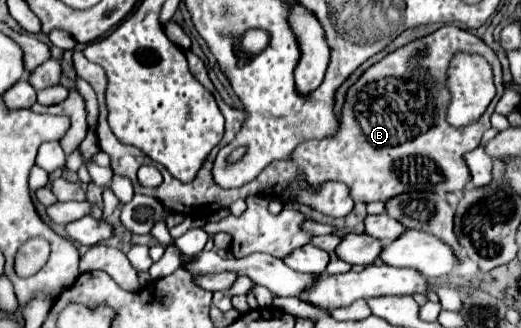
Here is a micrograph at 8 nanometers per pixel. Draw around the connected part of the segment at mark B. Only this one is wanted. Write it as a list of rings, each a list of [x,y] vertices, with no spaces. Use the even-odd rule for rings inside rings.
[[[441,26],[439,30],[413,40],[395,52],[387,54],[383,60],[375,62],[369,66],[359,80],[347,90],[345,104],[343,104],[343,114],[341,114],[341,124],[333,136],[321,138],[321,140],[307,140],[299,144],[293,150],[293,156],[289,160],[279,160],[271,162],[251,182],[243,184],[241,188],[233,190],[221,190],[213,176],[211,176],[211,166],[213,166],[213,152],[199,170],[197,178],[189,184],[177,182],[165,166],[153,162],[147,158],[139,148],[121,144],[109,124],[107,124],[107,106],[105,106],[105,88],[107,88],[107,78],[105,72],[99,64],[89,62],[81,50],[73,52],[73,64],[77,78],[89,82],[93,90],[97,92],[99,100],[99,124],[97,124],[97,138],[99,138],[99,148],[109,154],[111,158],[111,168],[119,176],[127,176],[137,194],[147,194],[157,198],[163,206],[167,206],[173,212],[185,214],[189,218],[207,218],[211,214],[203,214],[203,208],[209,210],[221,210],[229,208],[231,202],[247,196],[267,196],[275,198],[281,196],[281,192],[297,178],[303,176],[303,180],[309,186],[321,186],[329,180],[343,182],[349,188],[349,196],[355,202],[387,202],[389,198],[403,194],[403,192],[413,192],[413,190],[425,190],[425,192],[457,192],[463,190],[465,184],[469,182],[469,168],[465,168],[463,154],[471,152],[479,146],[481,136],[487,128],[491,128],[491,114],[497,104],[497,100],[503,96],[503,82],[501,82],[501,64],[497,60],[497,54],[481,40],[479,36],[471,34],[469,30],[463,30],[459,26]],[[455,52],[473,52],[481,54],[487,58],[487,62],[493,66],[495,74],[495,86],[497,86],[497,96],[475,124],[469,124],[465,128],[453,128],[445,120],[445,108],[449,104],[449,90],[445,86],[447,80],[447,68]],[[143,164],[153,164],[157,170],[163,174],[163,182],[157,188],[145,188],[137,180],[137,170]]]

